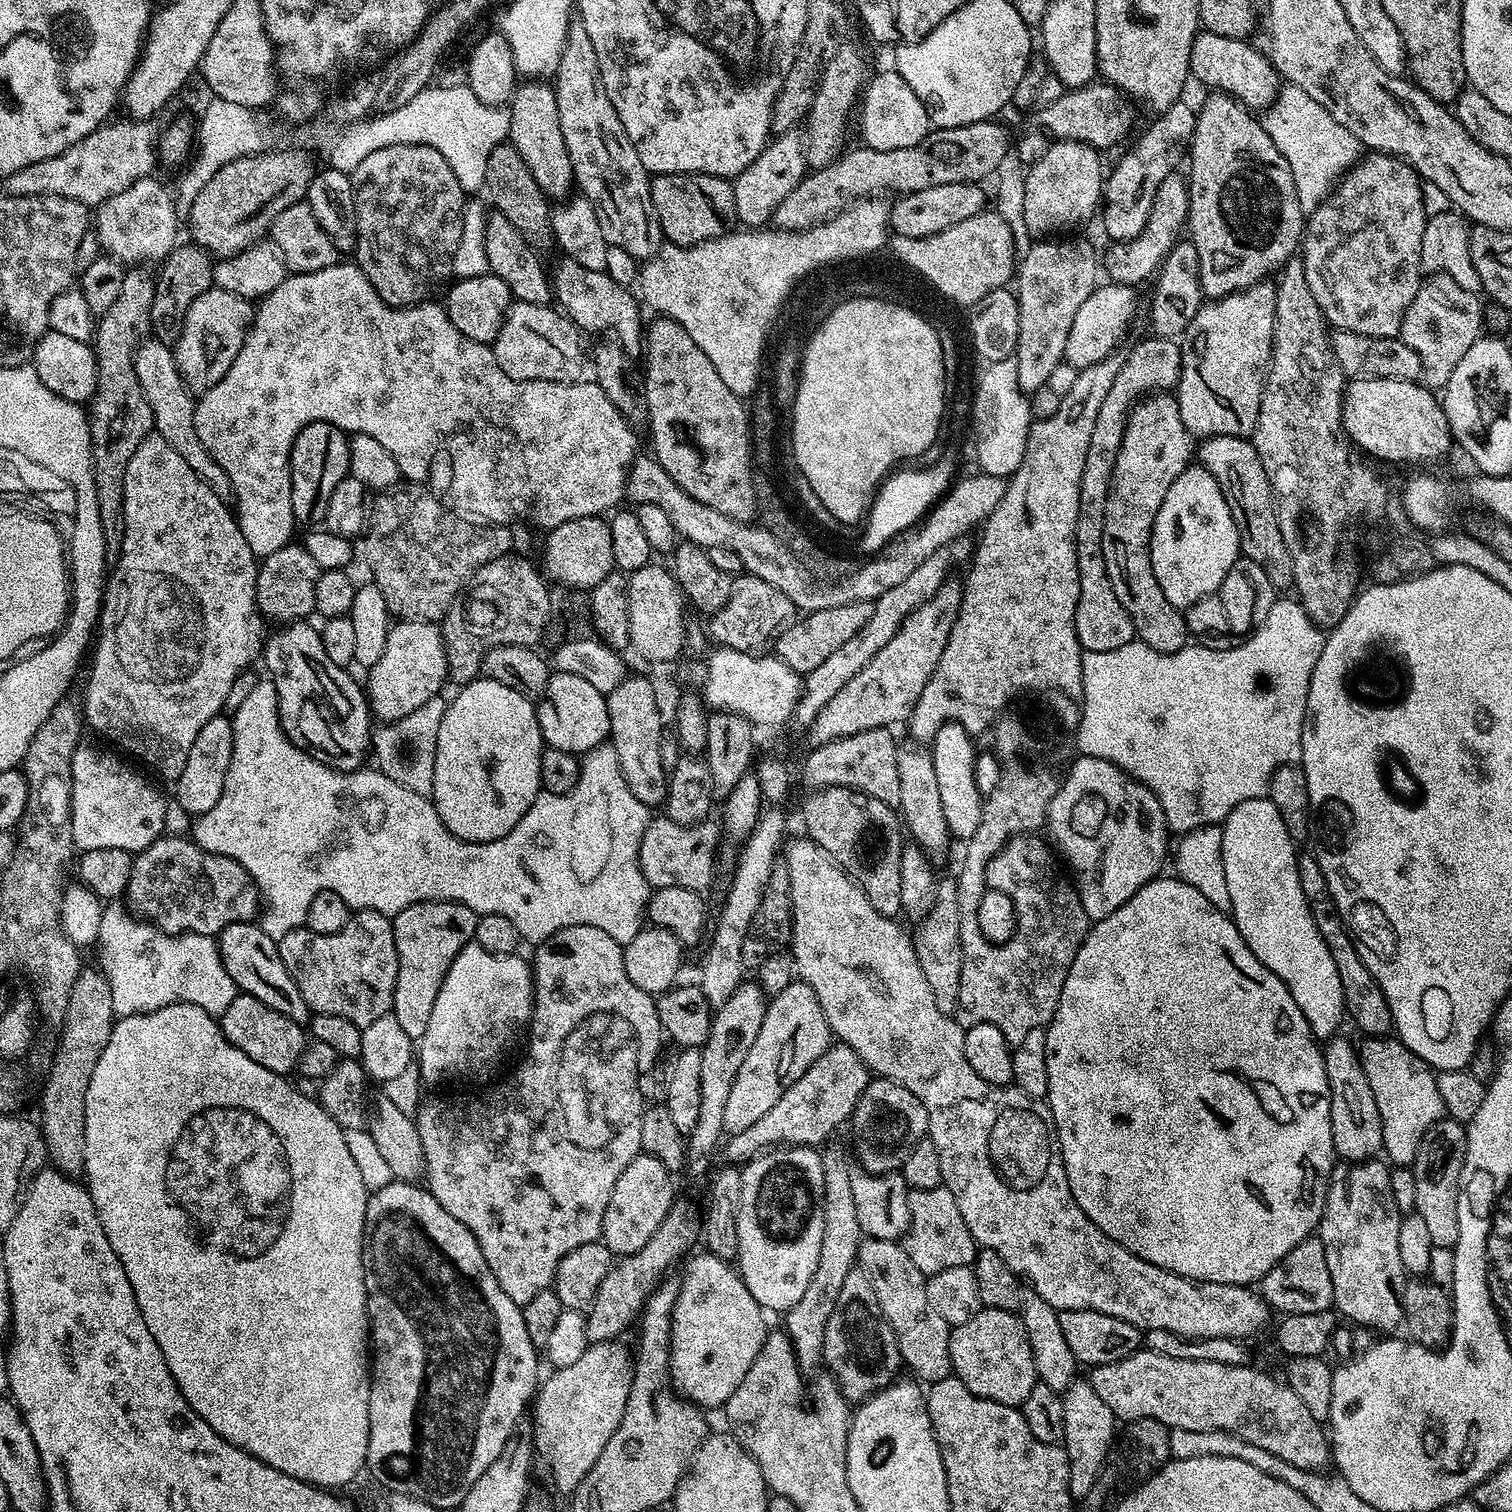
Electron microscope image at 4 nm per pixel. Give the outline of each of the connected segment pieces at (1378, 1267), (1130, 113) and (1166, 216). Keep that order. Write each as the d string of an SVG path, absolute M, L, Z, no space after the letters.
M1383 1159L1358 1160L1347 1165L1348 1172L1333 1171L1328 1183L1328 1194L1318 1235L1326 1246L1326 1267L1330 1269L1330 1282L1334 1282L1335 1311L1341 1317L1377 1328L1380 1334L1392 1334L1404 1323L1402 1294L1406 1273L1402 1266L1402 1253L1398 1250L1398 1226L1401 1212L1394 1206L1394 1194L1390 1191L1390 1168Z
M1096 82L1091 86L1065 90L1058 102L1050 102L1039 109L1035 123L1049 137L1077 140L1105 150L1114 147L1131 130L1132 123L1136 120L1136 112L1132 107L1133 101L1120 89L1107 82Z
M1177 170L1162 178L1162 186L1158 186L1158 194L1154 194L1154 206L1150 206L1150 218L1146 218L1146 226L1142 226L1142 234L1129 240L1118 240L1109 243L1108 253L1103 253L1102 268L1107 279L1114 284L1131 284L1140 286L1143 280L1151 281L1160 270L1160 263L1170 254L1170 250L1181 239L1188 223L1190 198L1188 197L1188 181L1183 171Z

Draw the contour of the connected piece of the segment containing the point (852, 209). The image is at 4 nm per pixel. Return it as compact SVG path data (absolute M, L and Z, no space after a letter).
M861 198L823 223L798 232L729 230L725 236L689 248L665 243L655 256L643 261L640 292L638 288L639 299L647 307L649 304L654 310L653 313L669 316L678 322L678 326L682 326L682 330L686 330L686 334L690 334L690 338L698 342L698 350L702 350L702 354L710 358L714 370L718 370L722 382L730 386L732 393L741 398L751 397L757 391L756 383L760 380L760 363L764 360L768 331L771 330L772 323L777 323L781 308L792 295L793 289L804 280L803 276L810 275L815 268L820 268L823 264L836 266L841 262L852 262L860 258L856 256L868 256L871 252L878 251L883 244L885 247L890 236L889 207L889 201L884 198Z

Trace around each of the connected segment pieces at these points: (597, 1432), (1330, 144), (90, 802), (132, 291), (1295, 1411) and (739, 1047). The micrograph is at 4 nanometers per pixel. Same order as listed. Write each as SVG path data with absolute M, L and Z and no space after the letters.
M614 1339L589 1344L582 1358L571 1366L555 1369L534 1397L534 1452L539 1463L544 1463L553 1486L565 1494L576 1491L622 1422L632 1389L634 1356L620 1343L624 1342Z
M1285 83L1277 92L1269 108L1263 109L1262 123L1270 142L1278 146L1278 154L1290 162L1290 174L1294 174L1294 190L1298 194L1298 206L1310 214L1329 192L1336 187L1341 176L1360 159L1362 145L1342 122L1334 122L1326 106L1318 106L1306 90Z
M82 742L74 752L72 763L72 829L77 849L90 850L126 850L133 854L141 852L164 832L166 806L169 801L142 773L139 767L131 768L129 761L115 751L95 748L88 742Z
M132 266L125 271L122 291L118 299L99 317L98 325L94 333L94 351L96 365L98 366L98 382L96 392L87 405L88 425L90 426L90 438L92 439L92 465L96 475L96 493L98 494L98 506L102 518L102 534L104 535L104 551L109 561L115 562L120 557L122 550L122 538L126 534L126 518L124 517L124 491L126 490L126 466L130 458L134 458L134 450L142 446L147 436L154 432L154 414L146 394L138 380L136 373L136 328L149 323L148 315L150 306L154 302L154 290L156 282L153 273L144 266Z
M1141 1350L1118 1362L1095 1365L1090 1382L1102 1402L1121 1421L1154 1418L1170 1430L1233 1432L1307 1472L1327 1469L1330 1436L1325 1425L1310 1414L1310 1409L1287 1382L1275 1380L1270 1373L1256 1367L1166 1358L1166 1354Z
M745 982L726 998L715 1009L710 1026L710 1034L706 1038L702 1054L702 1114L698 1118L698 1126L686 1138L688 1146L687 1171L700 1176L708 1168L708 1159L712 1151L719 1149L725 1135L722 1117L726 1111L726 1102L730 1099L730 1090L734 1086L734 1078L738 1078L738 1066L746 1062L746 1054L750 1054L750 1046L754 1046L754 1038L758 1038L758 1030L762 1030L762 1018L766 1018L769 997L756 982Z

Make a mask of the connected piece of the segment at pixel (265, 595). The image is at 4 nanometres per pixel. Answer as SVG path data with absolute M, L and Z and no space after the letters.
M290 542L282 546L282 550L274 550L274 554L263 557L256 574L256 607L259 608L260 615L269 621L280 620L276 622L311 617L316 606L315 583L318 582L321 571L319 564L300 542Z

